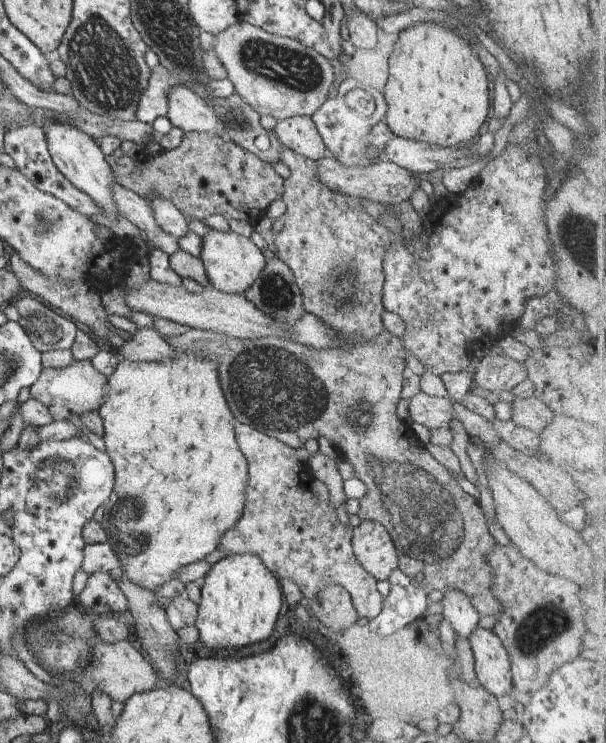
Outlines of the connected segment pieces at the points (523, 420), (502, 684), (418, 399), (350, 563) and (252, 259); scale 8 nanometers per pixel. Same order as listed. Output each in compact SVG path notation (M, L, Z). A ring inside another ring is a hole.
M535 396L522 399L516 397L516 400L511 404L511 420L516 426L528 428L532 432L541 433L555 415L542 400Z
M476 628L470 634L470 646L474 653L474 668L478 686L500 698L514 691L511 664L502 642L492 630Z
M421 391L410 399L408 412L412 422L421 424L430 431L447 427L455 418L452 402L446 398L429 396Z
M246 424L236 426L236 440L247 460L249 480L246 488L245 506L242 518L222 536L219 550L236 555L250 553L258 556L262 563L279 580L290 580L301 589L307 603L314 599L322 588L338 584L350 594L354 609L362 623L374 620L383 608L383 598L377 590L377 581L359 564L353 554L351 539L353 528L346 527L337 518L334 504L330 502L326 486L317 480L304 463L296 461L296 449L290 448L280 440L274 439Z
M210 229L201 240L200 258L206 270L210 287L222 293L244 294L258 280L260 272L266 268L267 259L258 246L246 236L236 232L218 232Z

